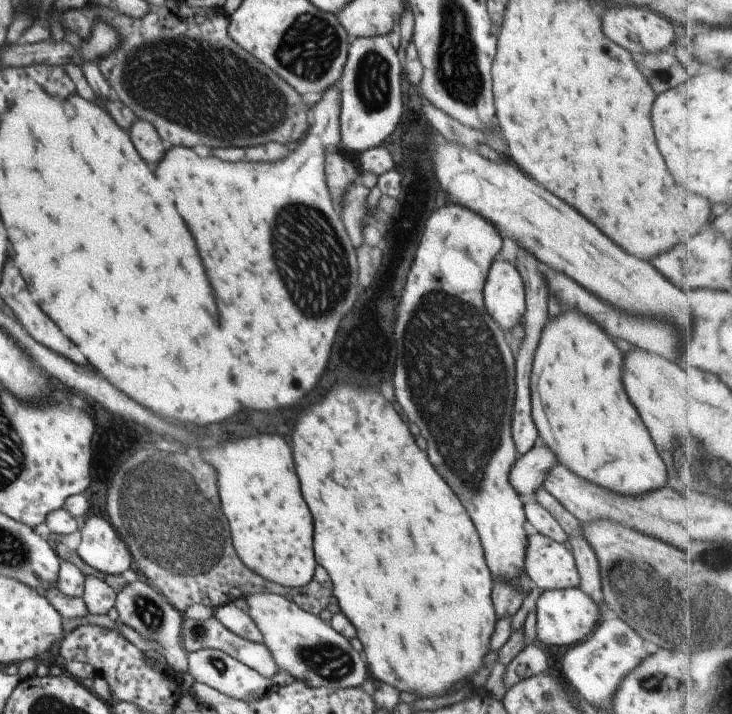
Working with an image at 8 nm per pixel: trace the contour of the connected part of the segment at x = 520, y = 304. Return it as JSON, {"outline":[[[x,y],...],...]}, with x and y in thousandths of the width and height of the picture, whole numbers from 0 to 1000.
{"outline":[[[695,363],[672,367],[661,398],[661,429],[689,464],[714,448],[720,430],[716,395]]]}

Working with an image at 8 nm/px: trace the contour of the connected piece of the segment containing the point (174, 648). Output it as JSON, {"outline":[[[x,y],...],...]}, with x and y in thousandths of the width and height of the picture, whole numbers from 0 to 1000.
{"outline":[[[190,808],[180,817],[171,818],[158,829],[157,850],[161,866],[180,882],[186,882],[191,891],[197,891],[205,899],[216,899],[221,905],[223,920],[240,943],[253,943],[258,938],[255,931],[255,913],[247,901],[250,857],[238,852],[224,832],[219,832],[205,815]]]}

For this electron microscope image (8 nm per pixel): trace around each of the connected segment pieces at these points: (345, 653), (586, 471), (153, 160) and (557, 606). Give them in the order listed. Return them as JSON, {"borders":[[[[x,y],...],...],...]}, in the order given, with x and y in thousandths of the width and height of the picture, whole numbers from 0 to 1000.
{"borders":[[[[343,832],[335,836],[339,846],[339,863],[344,866],[344,871],[350,874],[352,882],[361,894],[361,905],[369,910],[369,916],[374,919],[381,938],[391,938],[393,944],[399,944],[404,952],[421,957],[426,962],[445,962],[449,965],[474,965],[489,962],[504,962],[508,958],[500,930],[495,924],[495,919],[484,910],[475,899],[475,894],[470,894],[467,888],[462,888],[449,870],[440,868],[436,861],[426,860],[418,854],[413,854],[404,843],[399,843],[395,838],[381,832]]],[[[770,430],[761,443],[750,441],[730,493],[724,528],[725,583],[742,622],[760,633],[762,648],[833,689],[869,697],[913,679],[911,653],[899,639],[877,585],[855,557],[847,535],[847,510],[850,493],[795,437]]],[[[184,162],[179,164],[180,176],[178,193],[189,210],[189,216],[202,227],[202,230],[216,230],[224,221],[224,207],[221,207],[221,193],[216,188],[213,179]]],[[[792,822],[773,826],[745,826],[732,843],[732,891],[746,905],[784,905],[795,899],[817,877],[828,860]]]]}

